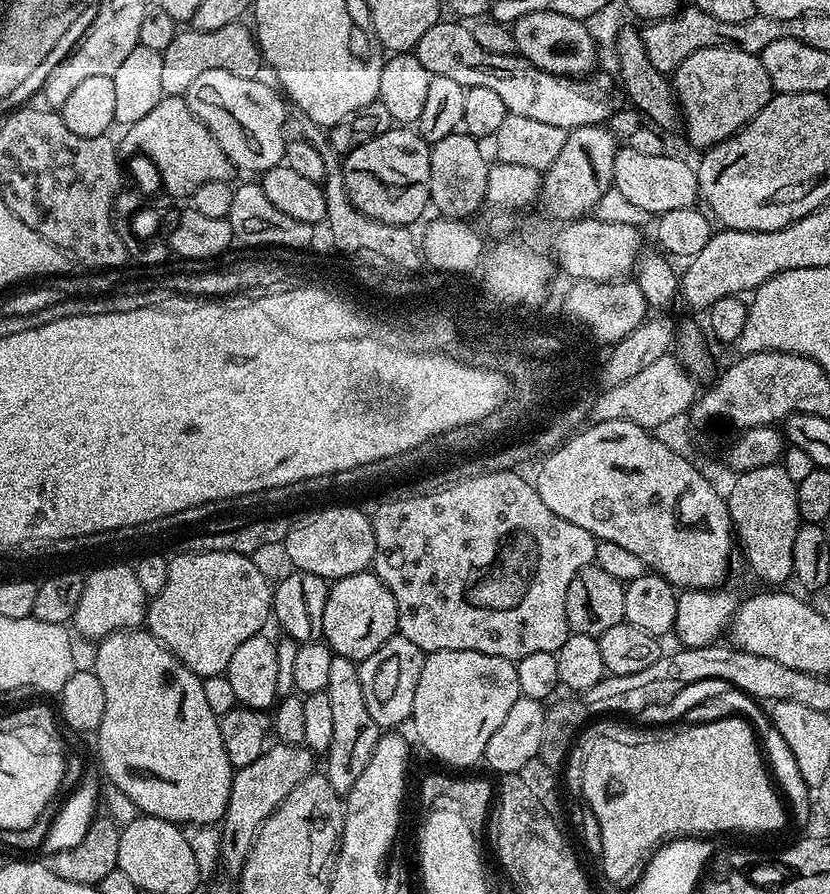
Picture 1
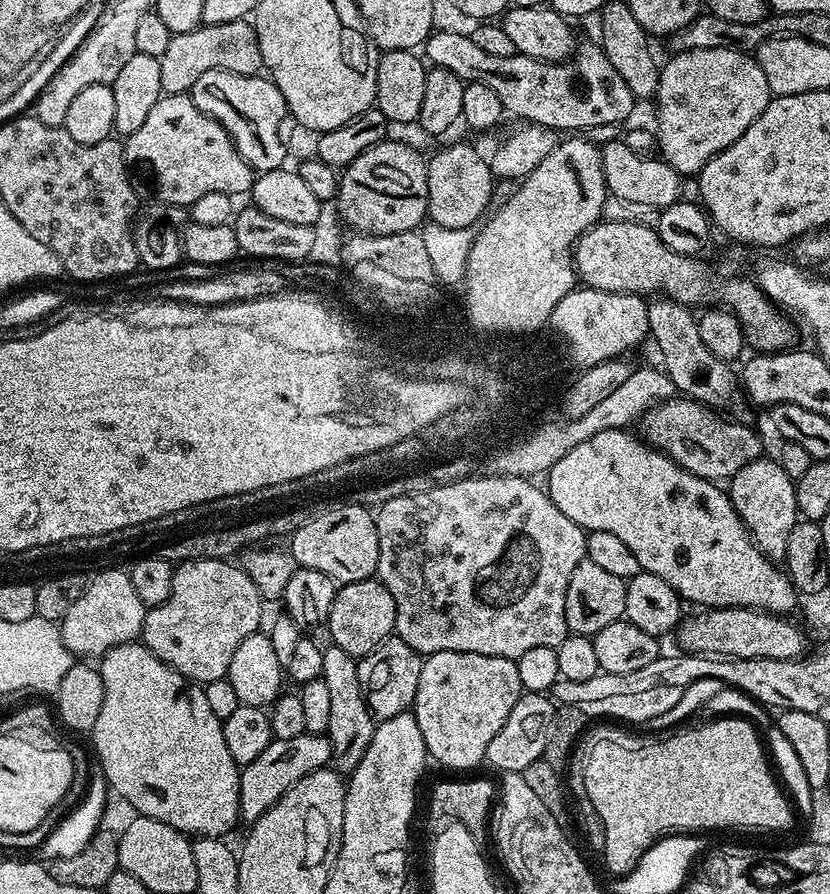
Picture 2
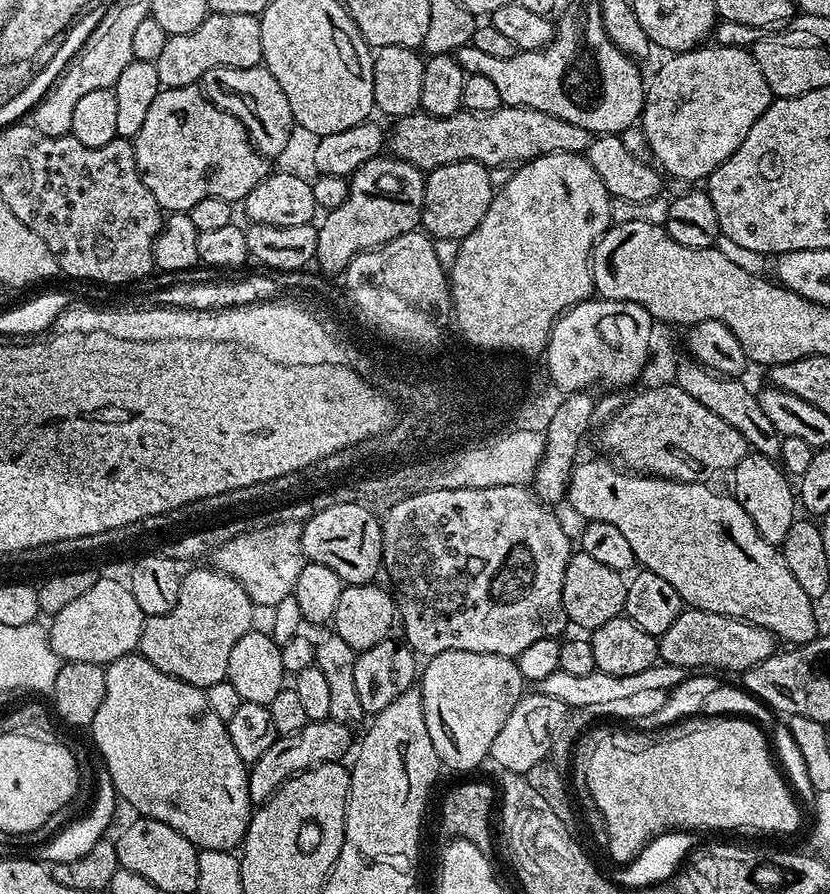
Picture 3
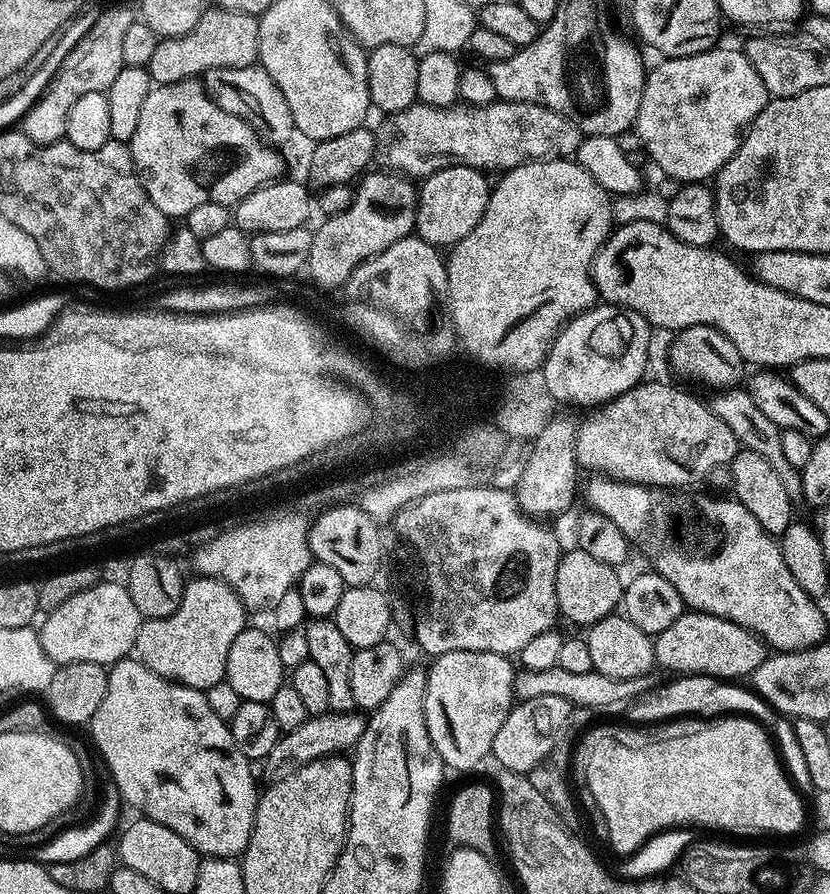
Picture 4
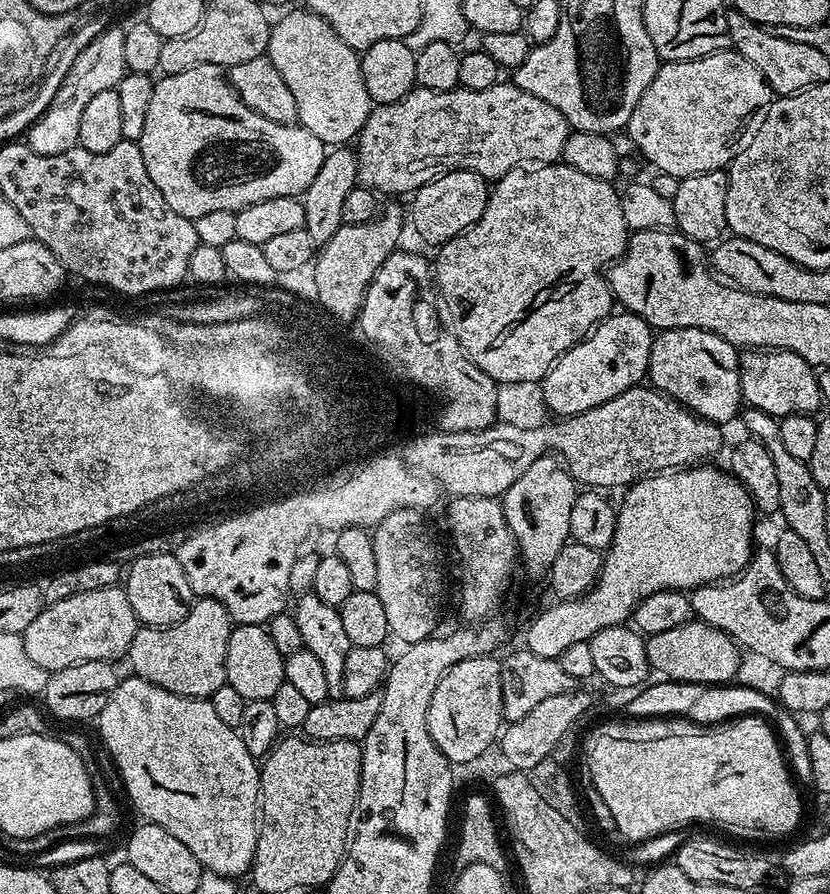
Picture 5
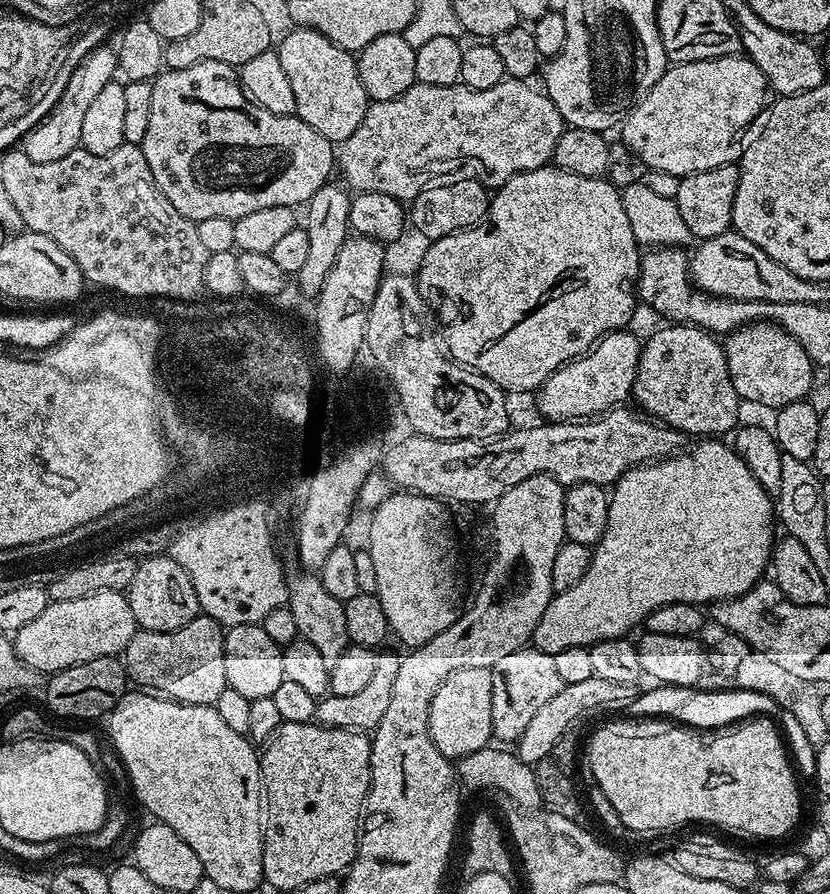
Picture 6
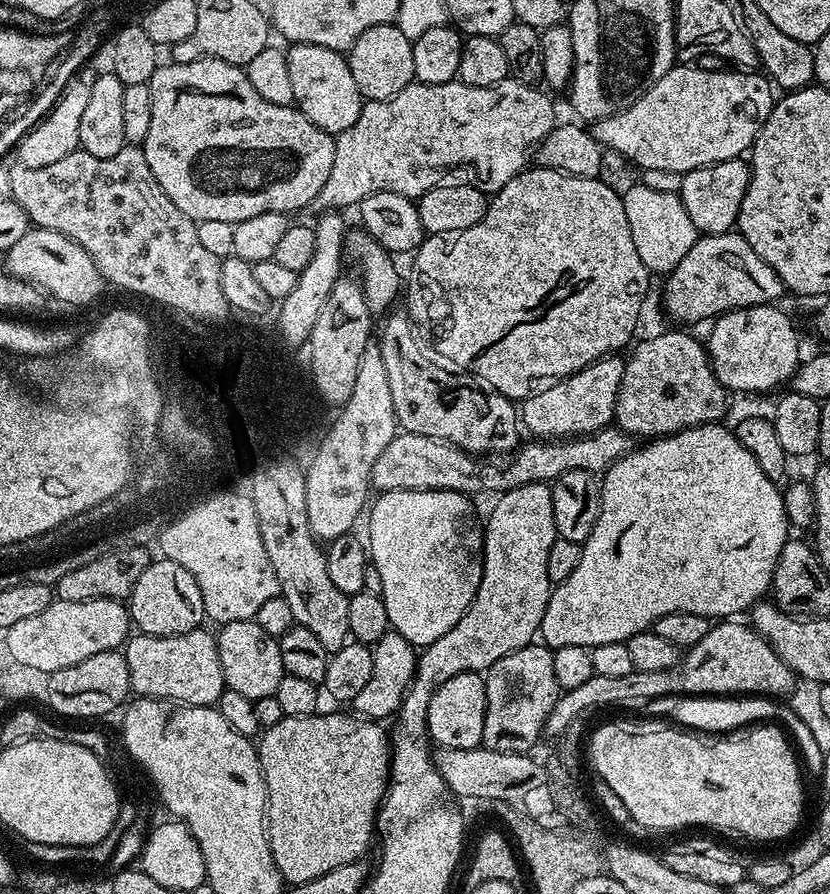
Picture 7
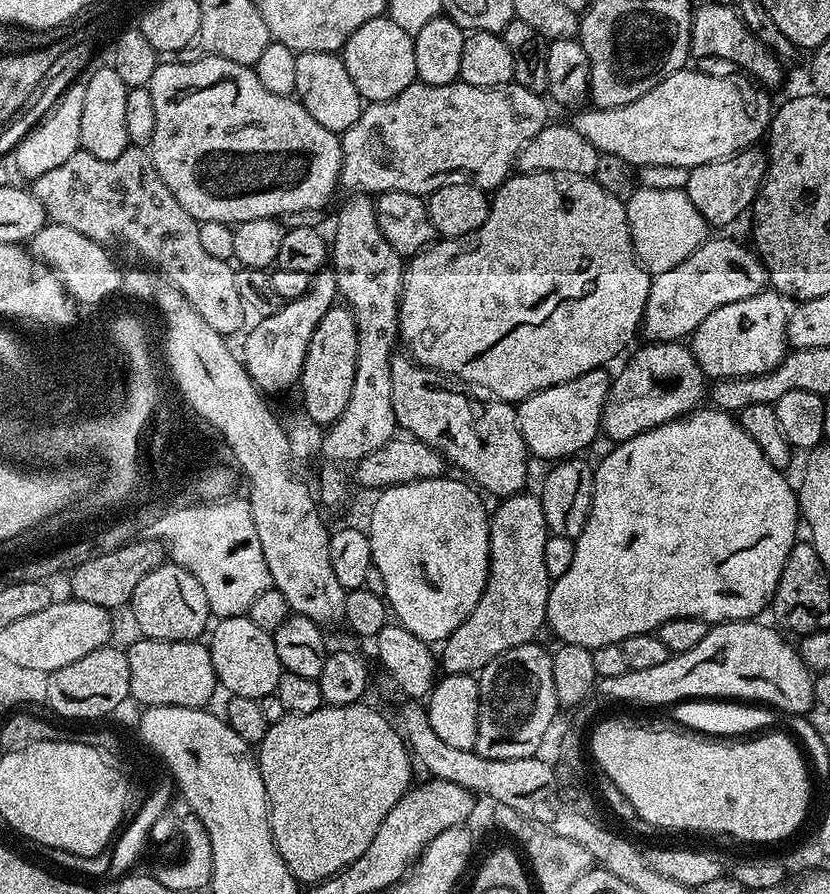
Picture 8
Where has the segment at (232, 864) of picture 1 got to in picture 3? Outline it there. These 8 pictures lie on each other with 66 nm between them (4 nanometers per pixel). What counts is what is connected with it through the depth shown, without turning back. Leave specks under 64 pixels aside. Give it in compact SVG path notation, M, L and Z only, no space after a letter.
M331 718L327 720L310 720L306 726L302 726L302 730L298 730L298 734L293 736L281 736L274 742L274 746L270 746L270 750L266 750L266 754L262 754L262 758L258 758L248 769L248 793L254 802L263 802L280 787L284 781L296 775L298 772L305 772L308 768L315 768L318 764L330 764L333 762L343 761L344 755L349 752L354 744L354 736L352 740L353 729L349 725L338 722Z

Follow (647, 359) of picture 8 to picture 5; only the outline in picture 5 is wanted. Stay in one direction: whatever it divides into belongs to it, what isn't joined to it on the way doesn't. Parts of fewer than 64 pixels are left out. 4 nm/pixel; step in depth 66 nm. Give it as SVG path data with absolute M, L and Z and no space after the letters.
M665 328L655 333L647 379L657 392L665 392L694 415L727 426L742 412L740 357L736 345L710 330Z

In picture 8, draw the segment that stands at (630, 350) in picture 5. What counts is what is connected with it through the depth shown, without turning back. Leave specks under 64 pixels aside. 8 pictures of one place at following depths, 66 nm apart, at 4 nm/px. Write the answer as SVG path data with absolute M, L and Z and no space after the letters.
M595 368L570 382L530 394L515 405L520 433L535 459L537 456L547 462L559 462L575 457L595 442L596 435L601 435L602 410L610 383L609 373L606 373L604 368Z

